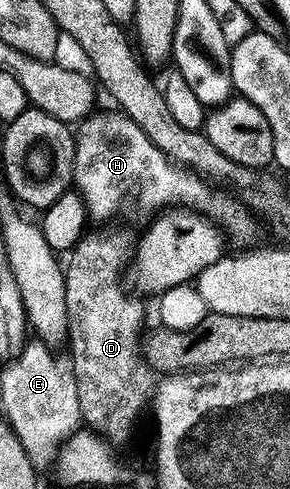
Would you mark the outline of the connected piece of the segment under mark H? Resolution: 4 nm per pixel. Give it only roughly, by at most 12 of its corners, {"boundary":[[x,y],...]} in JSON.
{"boundary":[[122,112],[75,136],[73,188],[92,221],[131,195],[176,206],[252,243],[242,199],[172,162]]}

